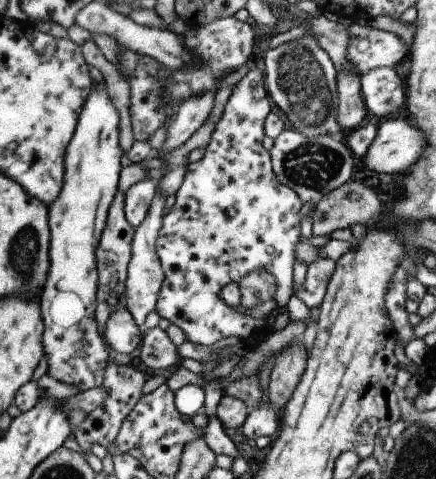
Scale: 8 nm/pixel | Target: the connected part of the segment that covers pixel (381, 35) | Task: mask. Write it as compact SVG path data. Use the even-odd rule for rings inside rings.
M352 22L350 33L349 58L360 74L366 74L380 67L396 67L409 55L410 45L406 45L394 33L374 29L364 23Z

